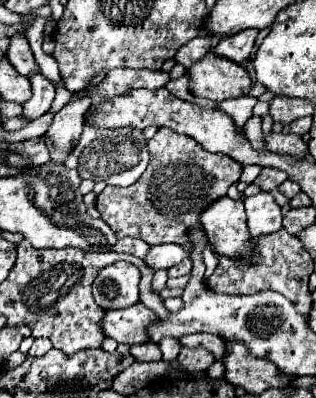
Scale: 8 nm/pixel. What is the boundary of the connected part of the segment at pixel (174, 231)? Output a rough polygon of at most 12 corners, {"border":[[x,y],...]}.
{"border":[[160,128],[150,164],[96,208],[118,238],[192,250],[188,228],[242,174]]}

